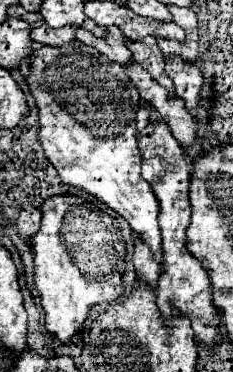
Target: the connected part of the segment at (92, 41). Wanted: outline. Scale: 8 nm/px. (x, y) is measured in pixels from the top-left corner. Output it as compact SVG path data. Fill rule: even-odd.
M108 27L108 37L104 41L94 37L90 31L80 29L78 41L82 41L84 45L96 47L98 51L102 51L102 55L106 55L108 59L112 59L114 63L118 63L122 67L132 65L132 55L130 55L130 49L126 47L126 37L122 35L122 31L118 31L118 27Z

